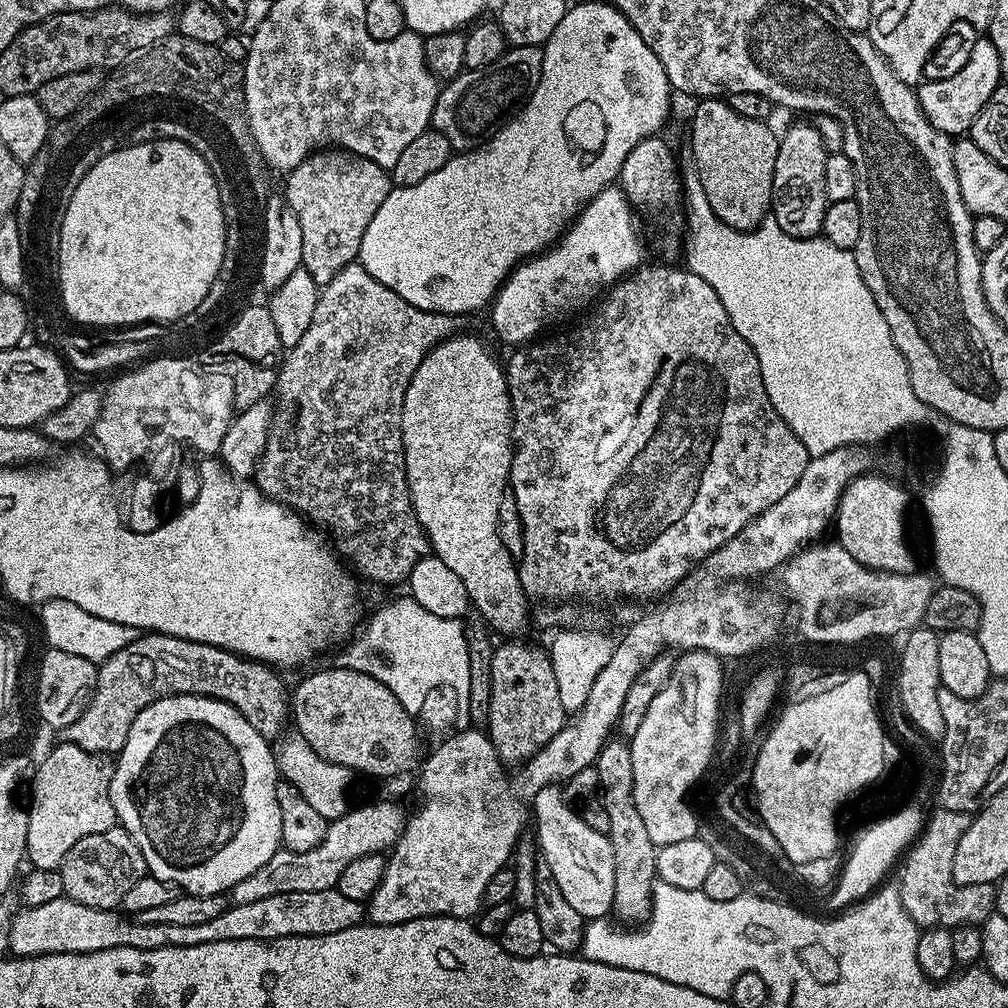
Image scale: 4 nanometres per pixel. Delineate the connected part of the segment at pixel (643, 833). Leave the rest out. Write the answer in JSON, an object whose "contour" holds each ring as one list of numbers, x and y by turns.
{"contour":[[610,738,602,746,595,762,595,768,598,770,599,798,603,809,609,815,610,830,606,834,611,844,614,846,614,902,612,903,613,915,616,915,624,924,642,924,647,920,652,912,654,903,653,890,656,887,657,862,656,844,652,843,650,834,647,833,647,827,643,823,642,814,638,811,638,806,634,803,634,758,632,754,632,745,624,738]]}

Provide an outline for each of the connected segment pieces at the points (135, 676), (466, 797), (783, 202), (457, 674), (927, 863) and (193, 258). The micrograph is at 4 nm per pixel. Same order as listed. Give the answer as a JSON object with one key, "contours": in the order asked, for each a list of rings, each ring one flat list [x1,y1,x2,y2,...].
{"contours":[[[149,631,147,634,137,635,134,642,122,646,118,654,106,658,99,665,92,699,88,701,81,716,66,729,66,740,74,746,82,746,82,750,118,754,126,742,126,734,130,734,130,726,134,726,134,718,138,718,138,714,142,714,146,706,167,696,212,696,234,706,234,710,238,710,238,714,242,714,242,718,246,718,246,722,254,726,256,734,265,736,272,742,285,731,290,720,290,696,286,688,284,692,284,684,275,674,277,675,268,664,238,656,235,652,227,652,225,648]],[[472,731,476,732,456,732,453,736,446,737,425,760,423,757,422,763,418,768,418,773,420,772,420,805,417,806,416,813,413,816,411,813,407,817,404,833,400,835,400,841,392,845,390,849,392,857,390,855,387,857,382,882,367,901,366,916,371,923,401,924,402,922,410,922,418,918,426,918,427,916,475,917,485,903,485,892,488,885,490,885,490,880,494,878,494,874,498,874,513,859,516,843,519,842,522,833,525,831,524,823,529,823,530,812,526,807,525,801,524,804,520,801,520,792,516,789,515,782,508,777,509,769,506,767,504,761,500,759,500,755,494,750,492,740,488,736,487,731]],[[812,122,786,129,779,142,778,159,774,162,771,219,794,238,819,236,830,203,826,194,826,162,830,153,824,148,817,125]],[[405,598,380,608,368,620,357,640,345,646,334,660,335,667,358,670,378,678,407,712,420,714,430,690,451,686,466,694,470,690,470,654,464,624,459,619,440,618]],[[937,807,935,813,929,815,923,830,907,851,903,861,898,894,902,898,904,912,910,914,910,918,921,929,944,927,949,930,964,924,981,925,987,916,992,915,996,907,996,890,990,884,959,884,954,878,954,855,958,842,961,841,963,832,960,832,960,824,956,824,956,816,962,811,946,810]],[[156,140,156,148,142,148,140,156,132,156,126,160,110,160,108,164,100,164,100,172,92,172,92,180,84,180,84,194,76,191,78,196,72,200,72,208,68,208,67,220,64,220,64,245,63,245,63,277,64,277,64,296,67,296,67,304,71,311,78,317,77,325,85,324,144,324,147,320,171,320,177,322,191,314,199,306,207,294,208,288,214,282,212,268,220,268,223,262,224,243,226,242,227,227,224,225,223,212,212,212,212,184,215,182,213,176,209,175,207,164,196,164,196,156,188,156,192,149,185,140]]]}

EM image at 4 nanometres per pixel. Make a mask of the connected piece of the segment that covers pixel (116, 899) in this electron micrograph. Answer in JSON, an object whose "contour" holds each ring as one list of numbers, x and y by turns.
{"contour":[[114,827,110,830,102,830,102,834,89,834,87,838,82,838,70,849,70,854,60,863,59,872,62,874,62,886,64,895,74,902,82,902,82,906,94,906,95,908,119,909,123,905,126,893,130,891,130,886,138,882,138,878,146,875,142,850,138,850,136,840,130,838,130,834,122,827]]}

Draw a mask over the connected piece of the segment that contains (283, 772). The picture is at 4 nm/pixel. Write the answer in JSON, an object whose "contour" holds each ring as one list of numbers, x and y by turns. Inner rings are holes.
{"contour":[[295,730,285,731,279,737,274,751,276,753,276,770,280,773,283,783,292,784,294,790,298,790,298,794,302,794,302,798,306,798,307,804,315,812,322,814,322,818,331,822,342,818,342,814,350,811,348,791,351,790,352,779,354,779,351,768,338,766,334,762,322,758,313,750,310,742,306,742,306,738,302,738,302,734]]}

